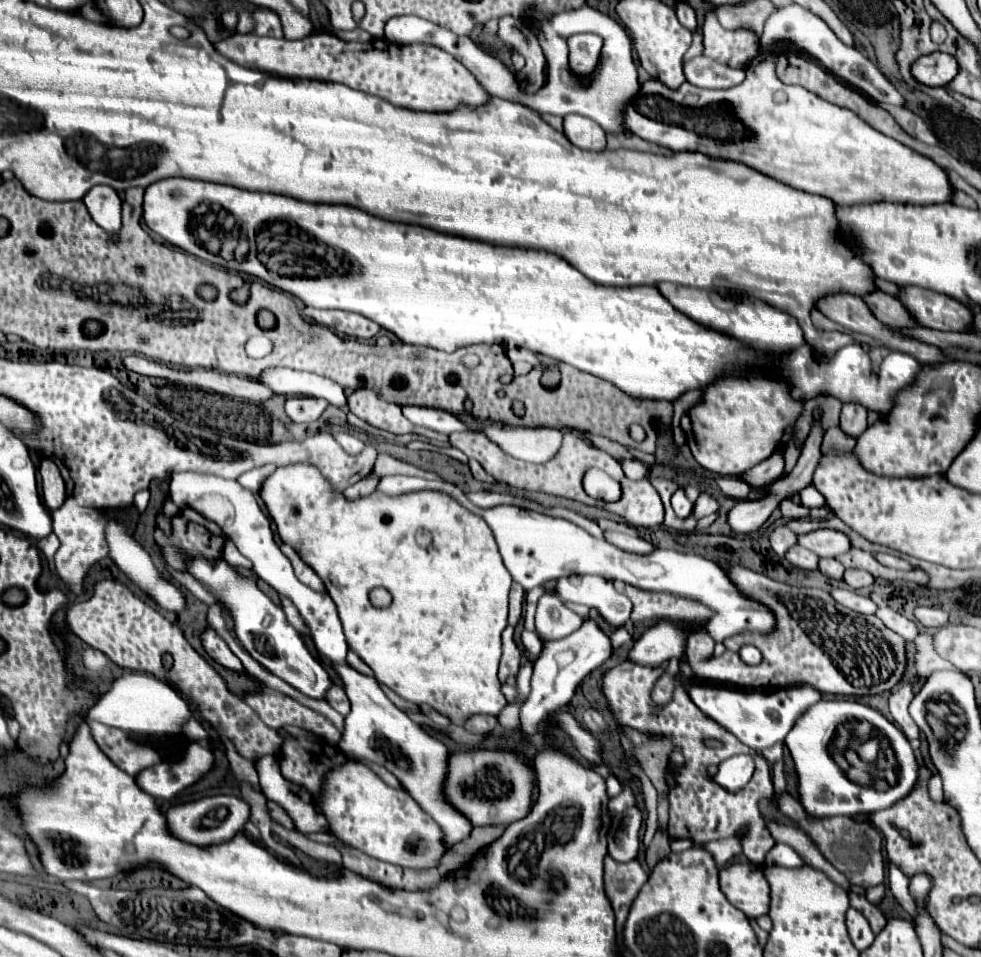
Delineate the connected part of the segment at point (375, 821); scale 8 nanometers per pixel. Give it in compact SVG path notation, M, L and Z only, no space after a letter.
M349 759L345 765L333 769L323 783L321 799L319 809L329 821L329 831L369 857L409 869L431 869L437 867L447 853L441 827L415 803L415 799L407 791L385 785L359 761Z

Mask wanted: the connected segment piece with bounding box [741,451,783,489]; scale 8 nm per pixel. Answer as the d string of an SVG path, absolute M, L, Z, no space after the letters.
M777 451L769 459L761 461L759 465L755 465L749 471L745 471L741 475L741 479L753 489L765 489L773 481L777 481L781 475L783 475L783 453Z

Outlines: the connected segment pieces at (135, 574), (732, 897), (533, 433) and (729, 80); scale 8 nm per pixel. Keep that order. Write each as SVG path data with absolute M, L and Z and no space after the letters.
M113 521L107 525L107 543L109 543L109 557L119 565L119 569L133 581L137 583L145 593L149 593L163 609L167 611L183 611L185 609L185 595L179 591L179 587L175 587L173 583L165 581L161 577L161 573L155 569L149 553L133 539L129 527L125 523L119 523L119 521Z
M735 863L723 867L719 883L729 903L741 909L747 917L757 919L769 913L769 883L761 865Z
M489 425L481 429L495 445L499 445L507 455L529 461L529 463L547 463L561 447L563 433L551 427L505 427Z
M697 55L683 63L683 71L689 83L705 89L727 89L739 85L745 79L745 71L719 65L715 59Z

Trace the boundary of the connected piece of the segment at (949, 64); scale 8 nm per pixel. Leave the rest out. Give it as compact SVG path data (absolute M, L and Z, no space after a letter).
M945 53L923 55L911 65L913 79L927 87L945 87L957 73L959 65L951 55Z

